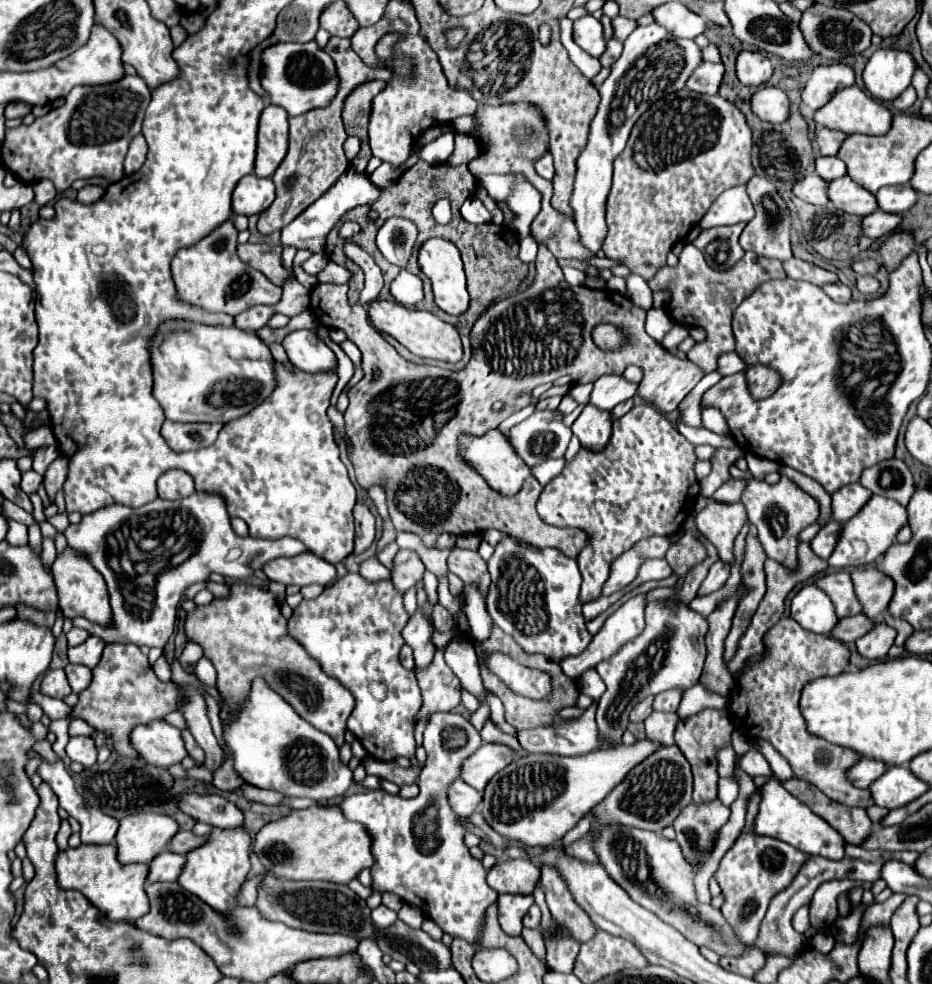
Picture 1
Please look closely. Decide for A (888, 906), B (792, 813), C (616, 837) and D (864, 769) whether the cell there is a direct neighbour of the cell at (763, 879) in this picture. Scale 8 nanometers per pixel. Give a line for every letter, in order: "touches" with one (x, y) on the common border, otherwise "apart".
A: apart
B: touches (772, 836)
C: touches (732, 929)
D: apart

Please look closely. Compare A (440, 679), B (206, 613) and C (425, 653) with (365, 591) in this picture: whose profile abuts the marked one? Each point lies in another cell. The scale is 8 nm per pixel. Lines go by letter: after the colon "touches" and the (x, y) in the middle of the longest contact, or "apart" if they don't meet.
A: touches (420, 692)
B: touches (323, 670)
C: touches (402, 629)

